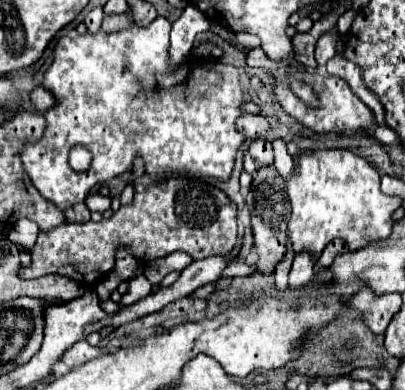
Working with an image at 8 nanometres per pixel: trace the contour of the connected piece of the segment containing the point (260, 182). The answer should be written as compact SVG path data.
M274 165L256 169L256 173L252 175L252 185L250 185L250 193L246 197L246 205L252 213L254 245L256 245L256 253L258 253L256 267L266 277L272 277L276 263L286 253L286 239L288 239L286 225L288 225L288 217L290 217L290 199L286 195L286 179L276 171Z

